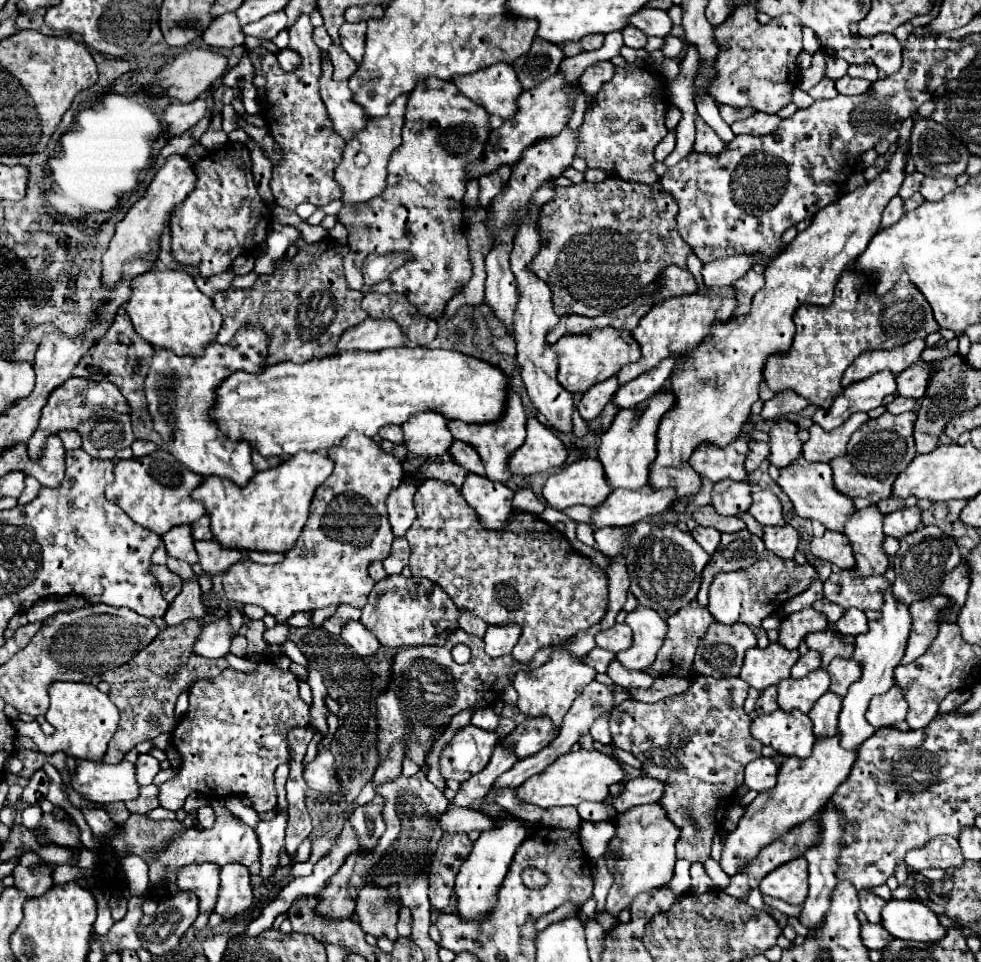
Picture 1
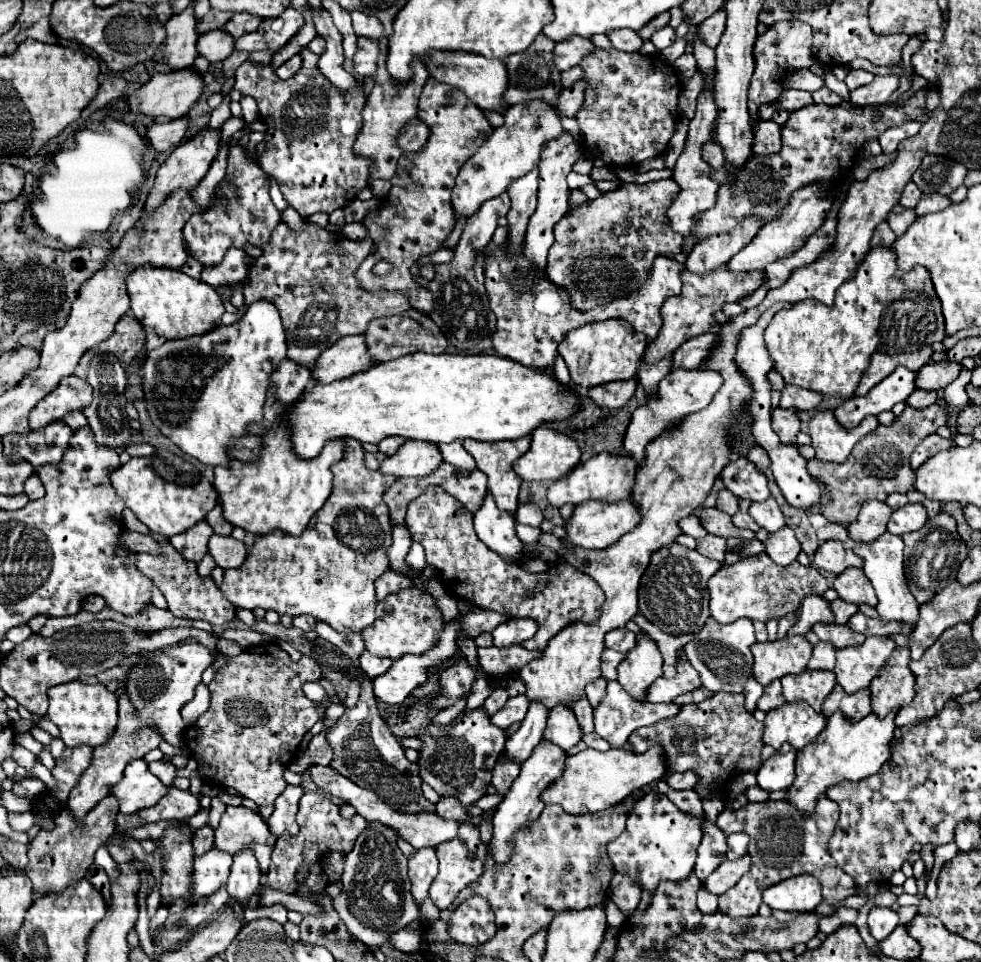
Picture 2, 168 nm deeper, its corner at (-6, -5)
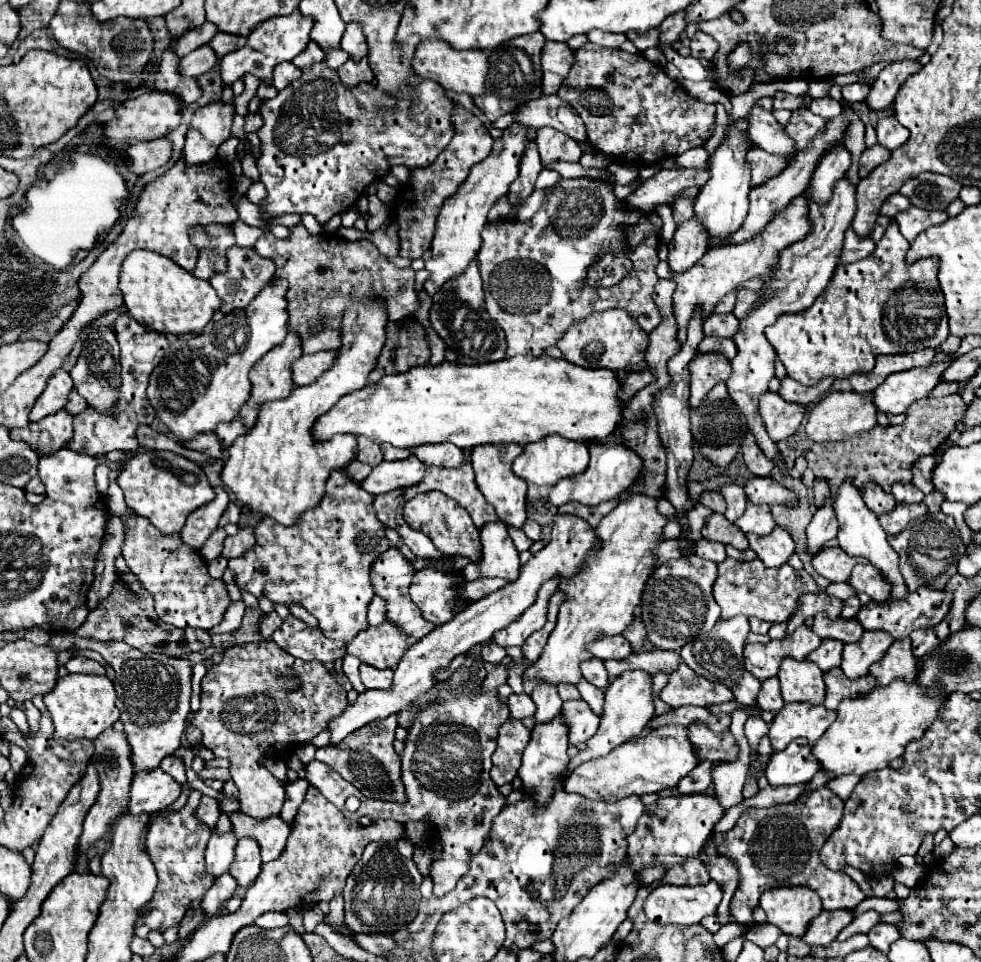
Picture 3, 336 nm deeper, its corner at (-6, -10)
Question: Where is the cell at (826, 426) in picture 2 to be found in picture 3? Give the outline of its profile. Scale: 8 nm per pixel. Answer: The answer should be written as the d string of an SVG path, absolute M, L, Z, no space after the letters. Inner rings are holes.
M826 394L810 412L806 434L814 442L842 440L854 432L868 432L876 426L876 408L868 396Z

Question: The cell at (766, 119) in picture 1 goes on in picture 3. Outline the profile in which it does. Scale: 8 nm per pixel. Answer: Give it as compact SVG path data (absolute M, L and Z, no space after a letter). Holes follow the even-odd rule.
M750 148L750 170L752 170L752 188L762 186L764 182L778 176L788 166L788 160L776 154L768 154L762 148Z

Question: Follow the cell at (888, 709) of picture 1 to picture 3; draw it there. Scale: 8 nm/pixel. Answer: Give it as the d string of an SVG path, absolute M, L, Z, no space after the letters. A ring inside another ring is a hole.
M910 638L894 640L886 656L870 666L870 674L876 678L878 684L884 686L890 684L894 678L904 678L906 682L912 682L918 670L916 670L916 658L912 654Z

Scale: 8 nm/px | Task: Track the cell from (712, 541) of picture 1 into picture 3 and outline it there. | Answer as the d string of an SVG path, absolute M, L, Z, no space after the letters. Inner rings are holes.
M700 538L696 542L696 556L704 558L704 560L712 560L712 562L722 562L726 558L726 546L720 542L712 542L712 540L704 540Z

